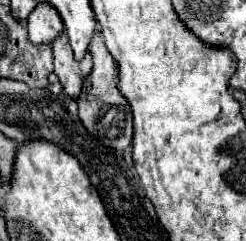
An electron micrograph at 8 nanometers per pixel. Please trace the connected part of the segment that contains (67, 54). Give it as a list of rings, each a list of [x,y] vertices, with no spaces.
[[[64,32],[54,38],[52,50],[54,50],[54,74],[60,78],[64,94],[76,100],[82,90],[84,76],[88,76],[92,70],[92,56],[90,52],[86,52],[82,60],[76,60],[72,48],[68,46],[68,36]]]

